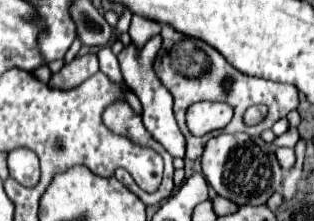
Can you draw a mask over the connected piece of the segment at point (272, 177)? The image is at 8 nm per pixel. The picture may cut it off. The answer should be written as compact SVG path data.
M221 133L211 137L201 155L203 177L217 191L217 195L237 205L263 205L283 181L283 169L277 163L275 151L261 139L247 133Z

